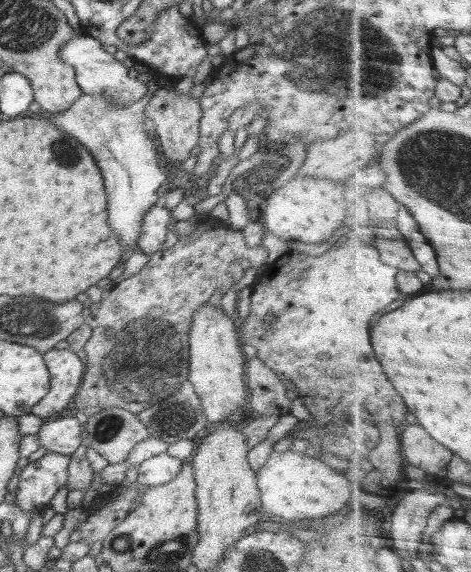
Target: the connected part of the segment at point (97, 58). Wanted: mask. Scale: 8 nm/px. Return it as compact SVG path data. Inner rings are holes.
M89 35L71 37L60 50L63 62L75 69L77 84L84 94L108 94L115 104L131 104L147 94L147 85L129 76L128 69L114 55L101 47L101 42Z

